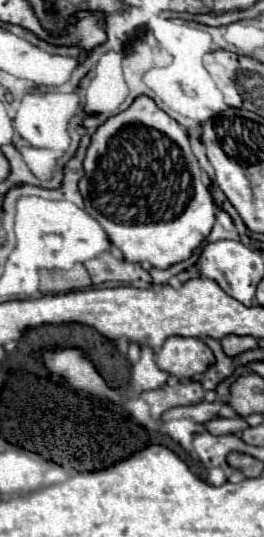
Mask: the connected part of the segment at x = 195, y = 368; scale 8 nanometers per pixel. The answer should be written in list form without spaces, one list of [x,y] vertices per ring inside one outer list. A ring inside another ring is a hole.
[[[167,339],[157,351],[157,367],[179,381],[205,373],[213,363],[211,349],[199,339]]]

